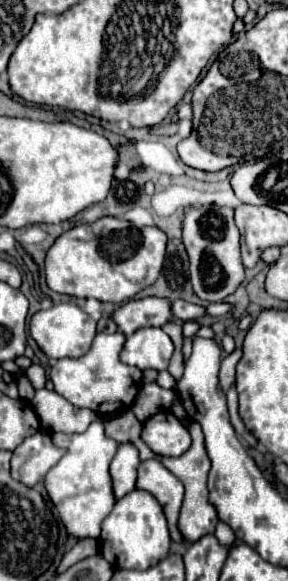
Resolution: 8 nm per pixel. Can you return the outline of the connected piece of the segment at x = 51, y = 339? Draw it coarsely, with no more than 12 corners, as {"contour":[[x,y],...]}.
{"contour":[[77,304],[29,320],[47,358],[81,358],[97,334]]}

